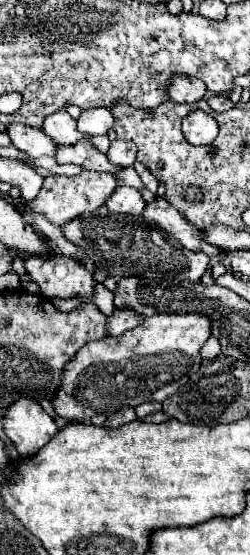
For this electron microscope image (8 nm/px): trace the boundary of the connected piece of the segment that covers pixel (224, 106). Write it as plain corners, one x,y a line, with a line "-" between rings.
224,94
224,96
210,96
208,98
208,106
212,108
212,110
216,110
216,112
224,112
224,110
230,110
234,104
232,104
232,100
228,98
228,94

